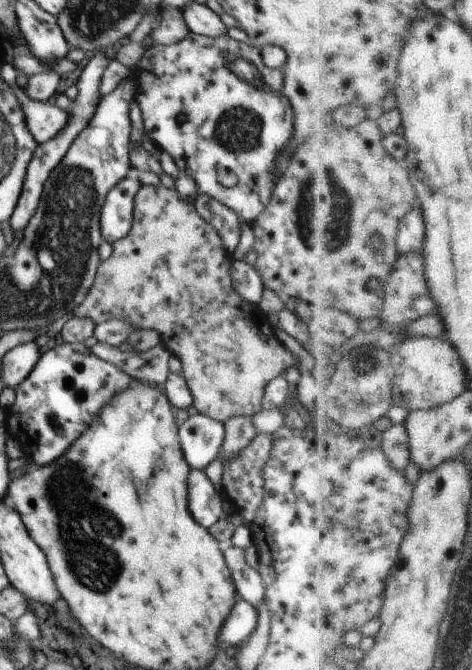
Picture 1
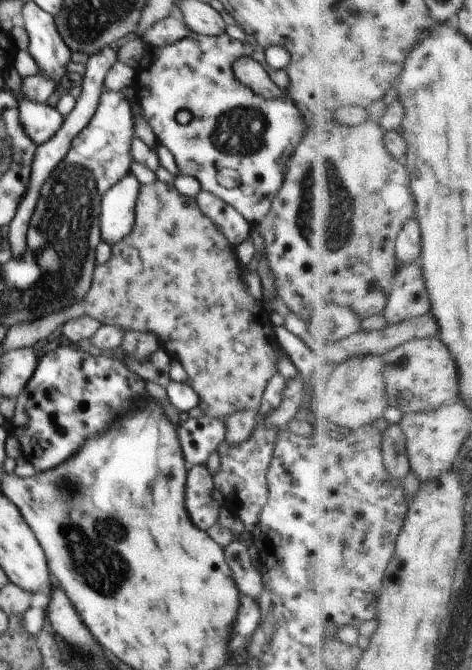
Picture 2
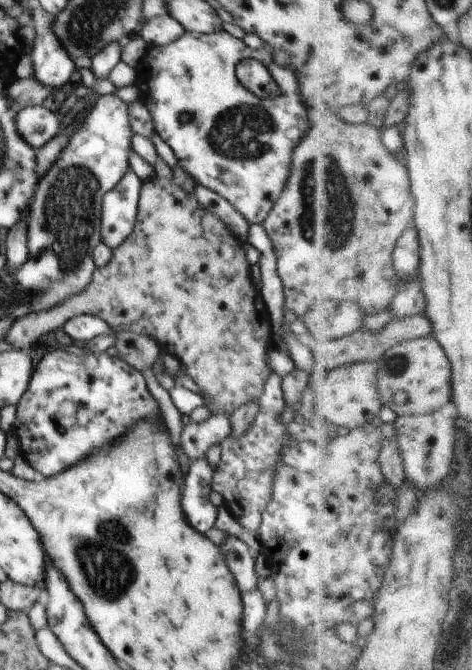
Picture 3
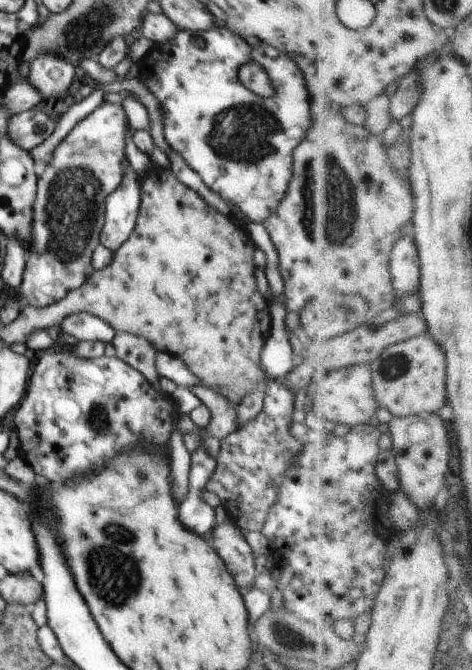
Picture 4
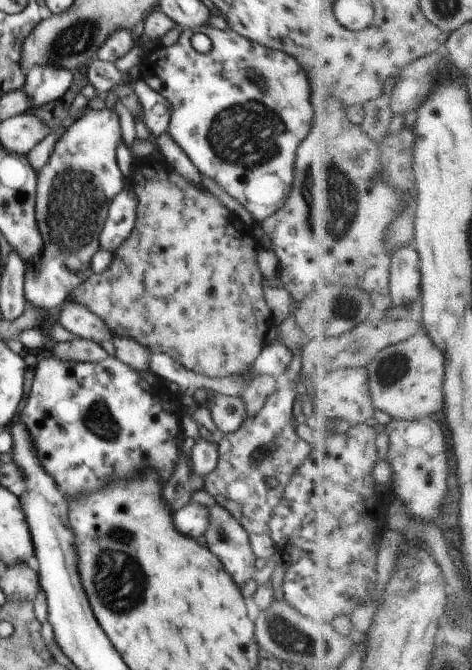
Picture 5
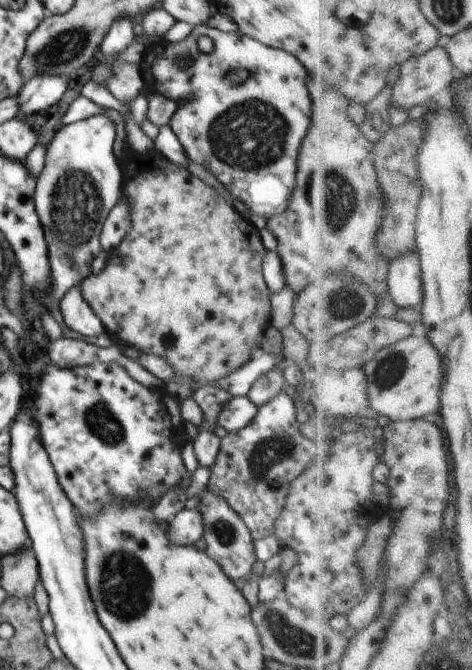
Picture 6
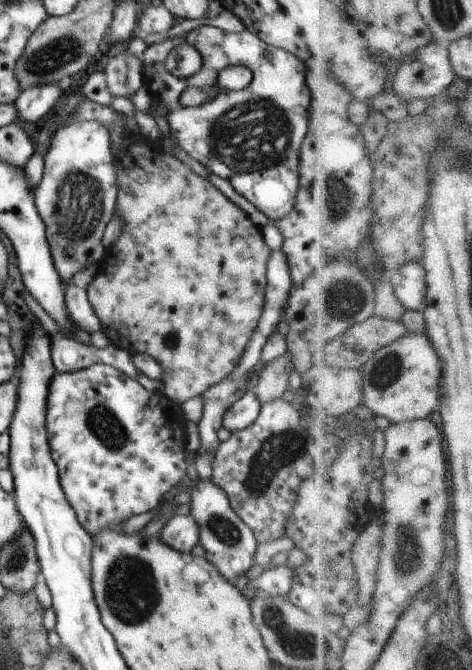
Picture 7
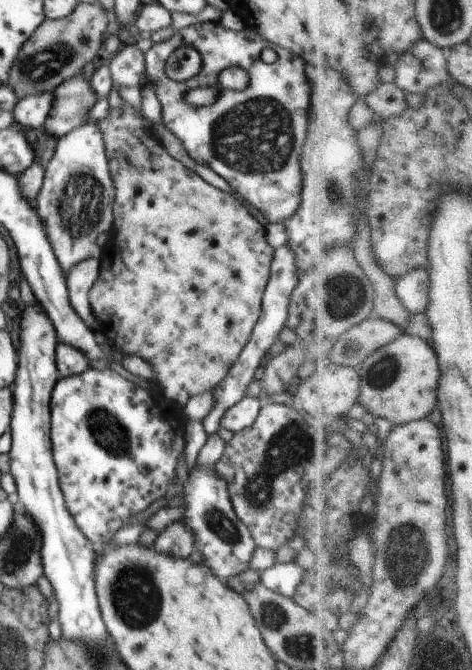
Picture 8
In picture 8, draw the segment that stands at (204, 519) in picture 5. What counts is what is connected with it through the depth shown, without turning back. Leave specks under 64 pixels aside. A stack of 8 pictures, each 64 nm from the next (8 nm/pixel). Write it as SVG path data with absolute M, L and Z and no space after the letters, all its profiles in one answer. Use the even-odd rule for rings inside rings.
M182 521L170 524L162 534L159 534L154 541L154 548L158 552L166 552L174 558L188 559L194 550L194 534Z

